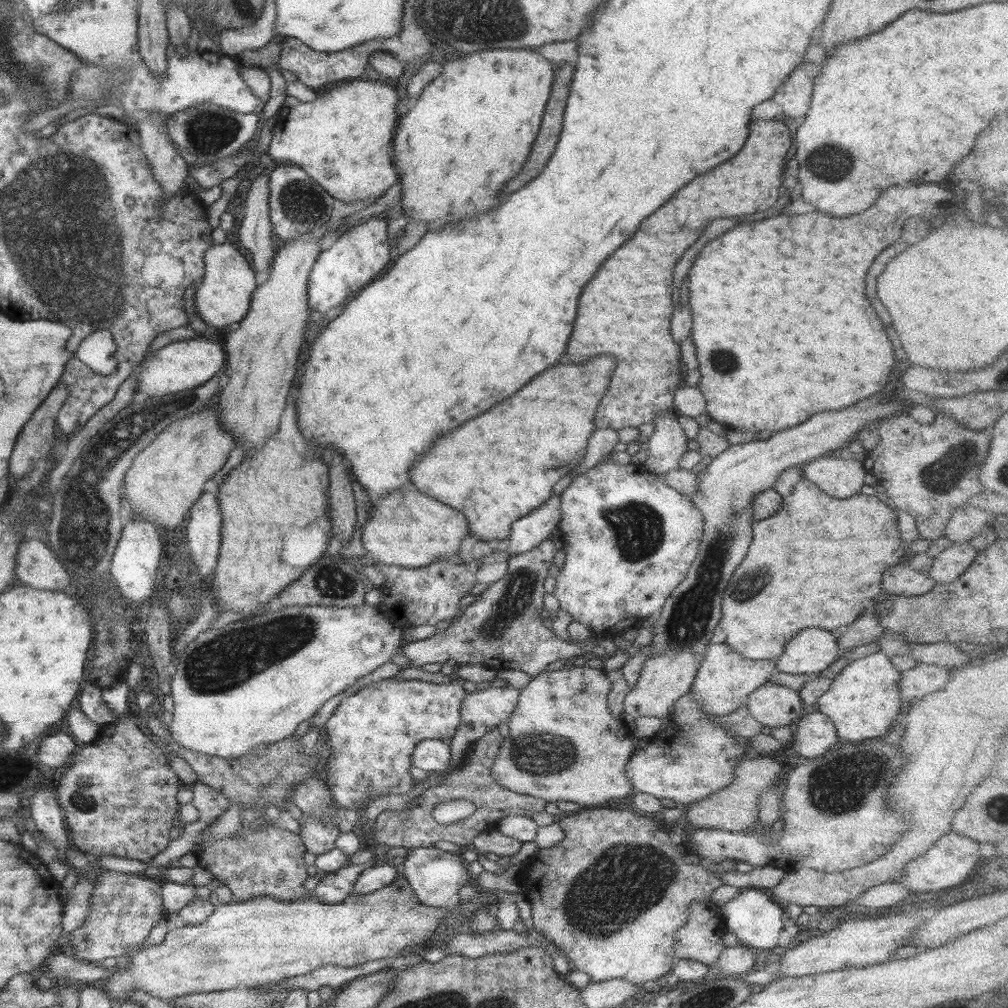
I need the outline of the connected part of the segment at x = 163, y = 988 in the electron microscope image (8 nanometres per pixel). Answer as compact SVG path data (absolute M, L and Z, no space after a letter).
M404 877L370 894L361 895L353 891L338 904L324 904L309 894L298 901L256 897L242 902L222 903L202 924L170 930L162 943L147 944L138 954L130 956L127 966L109 970L110 975L103 980L102 990L114 1000L124 1001L131 990L140 989L170 1002L187 994L276 984L293 976L308 974L325 964L350 968L372 960L389 960L404 954L410 946L420 946L442 924L442 918L448 916L448 909L444 907L422 904Z

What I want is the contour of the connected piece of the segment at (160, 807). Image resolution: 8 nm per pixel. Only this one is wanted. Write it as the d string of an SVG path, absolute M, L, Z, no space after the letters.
M125 717L114 726L103 725L98 739L75 752L68 767L58 784L57 802L74 848L96 856L119 856L148 864L155 854L168 846L169 832L174 827L172 821L180 806L176 793L181 783L161 749L140 731L132 717Z

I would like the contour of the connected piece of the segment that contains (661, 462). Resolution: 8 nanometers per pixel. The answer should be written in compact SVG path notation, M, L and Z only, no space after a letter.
M661 412L652 424L654 431L646 438L650 453L642 466L661 476L680 467L678 462L689 450L686 446L688 438L680 426L677 413Z

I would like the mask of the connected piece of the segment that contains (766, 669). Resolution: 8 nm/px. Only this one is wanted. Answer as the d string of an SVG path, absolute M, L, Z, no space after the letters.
M709 643L706 654L699 663L690 694L697 700L701 709L714 718L732 714L738 708L746 707L748 695L771 680L777 670L775 661L752 660L742 656L726 643Z

